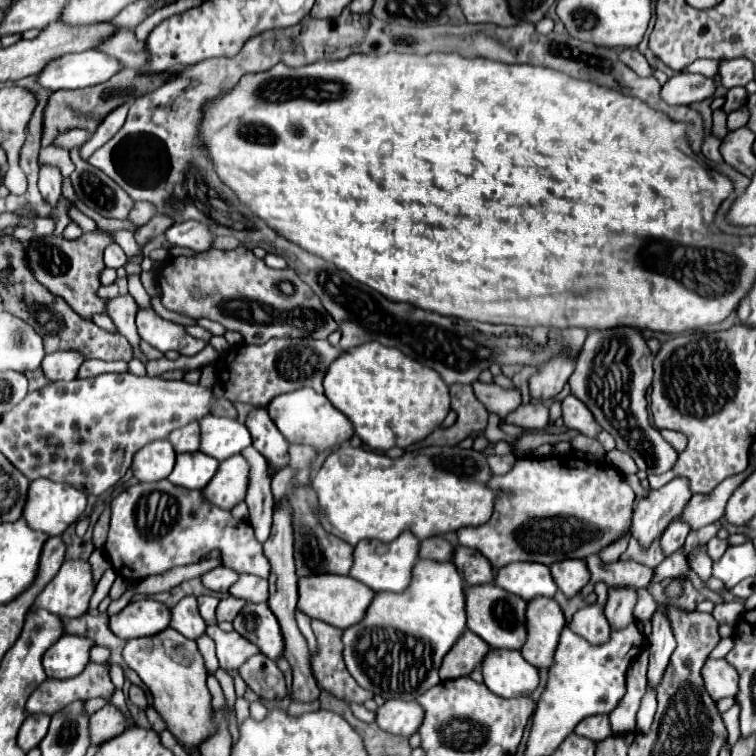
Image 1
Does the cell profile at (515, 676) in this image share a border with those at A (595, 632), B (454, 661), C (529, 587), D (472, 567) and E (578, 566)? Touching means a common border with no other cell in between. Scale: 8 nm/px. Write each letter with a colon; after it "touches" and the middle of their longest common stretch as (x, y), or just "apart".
A: apart
B: touches (484, 656)
C: apart
D: apart
E: apart

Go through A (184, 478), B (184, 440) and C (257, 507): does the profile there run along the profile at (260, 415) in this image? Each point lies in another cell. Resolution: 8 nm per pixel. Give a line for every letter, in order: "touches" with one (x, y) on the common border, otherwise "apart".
A: apart
B: apart
C: touches (262, 455)

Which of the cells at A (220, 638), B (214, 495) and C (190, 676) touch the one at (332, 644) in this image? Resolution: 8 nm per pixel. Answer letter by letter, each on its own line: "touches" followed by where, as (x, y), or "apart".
A: apart
B: apart
C: apart

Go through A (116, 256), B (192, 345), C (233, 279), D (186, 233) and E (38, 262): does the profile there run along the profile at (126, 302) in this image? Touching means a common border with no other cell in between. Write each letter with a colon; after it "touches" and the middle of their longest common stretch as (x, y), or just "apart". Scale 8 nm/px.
A: apart
B: touches (136, 324)
C: apart
D: apart
E: touches (105, 307)

